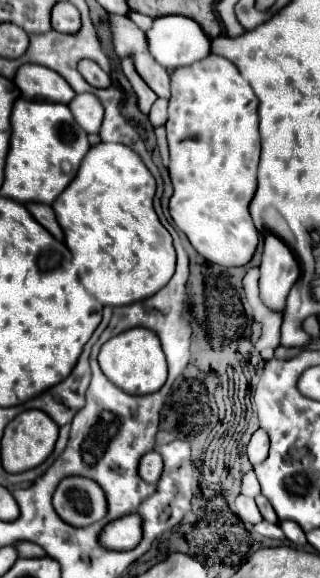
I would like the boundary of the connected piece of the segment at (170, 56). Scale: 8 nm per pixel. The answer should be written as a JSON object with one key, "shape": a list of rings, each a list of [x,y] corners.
{"shape":[[[157,17],[153,19],[153,25],[147,29],[145,37],[149,43],[149,53],[167,71],[191,65],[209,55],[209,37],[189,17]]]}

